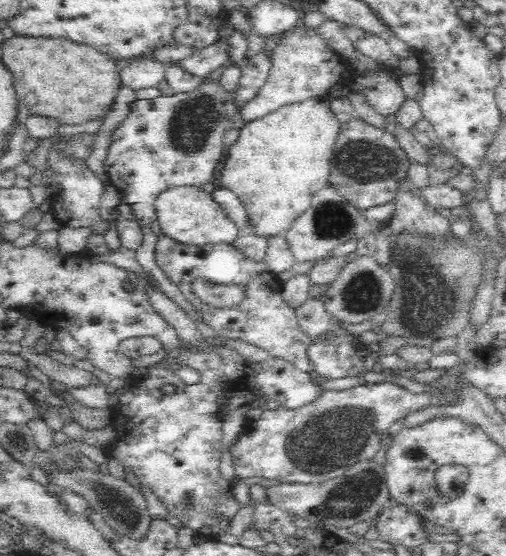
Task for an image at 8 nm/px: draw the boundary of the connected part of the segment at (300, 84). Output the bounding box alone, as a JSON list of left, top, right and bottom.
[239,22,351,121]

